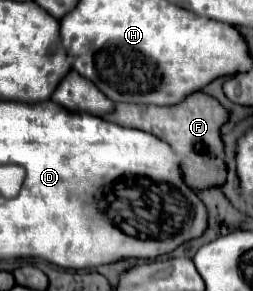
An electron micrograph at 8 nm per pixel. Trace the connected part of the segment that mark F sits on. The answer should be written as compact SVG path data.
M202 91L186 97L186 101L172 105L172 107L120 103L120 105L116 105L116 111L110 115L104 115L104 119L114 121L122 127L132 127L132 129L152 133L158 139L166 141L186 161L192 161L188 165L184 163L184 171L186 171L184 181L188 187L192 187L196 191L222 187L230 179L230 169L224 159L224 143L222 143L222 133L220 133L222 125L228 123L230 115L224 109L224 105L220 105L214 97L210 97Z

